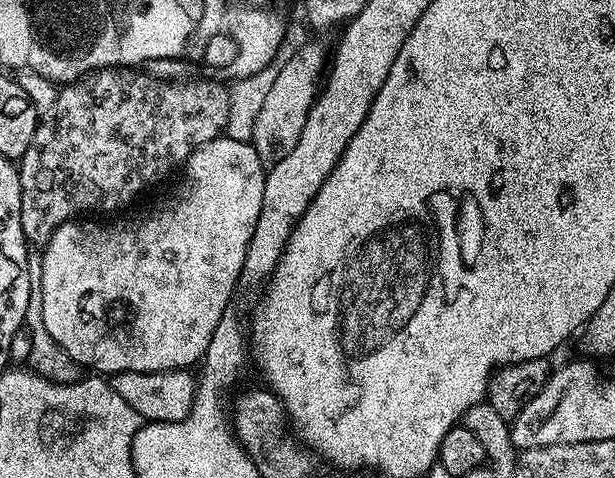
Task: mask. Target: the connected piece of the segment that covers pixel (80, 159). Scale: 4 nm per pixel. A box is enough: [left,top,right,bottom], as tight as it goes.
[17,68,230,246]

